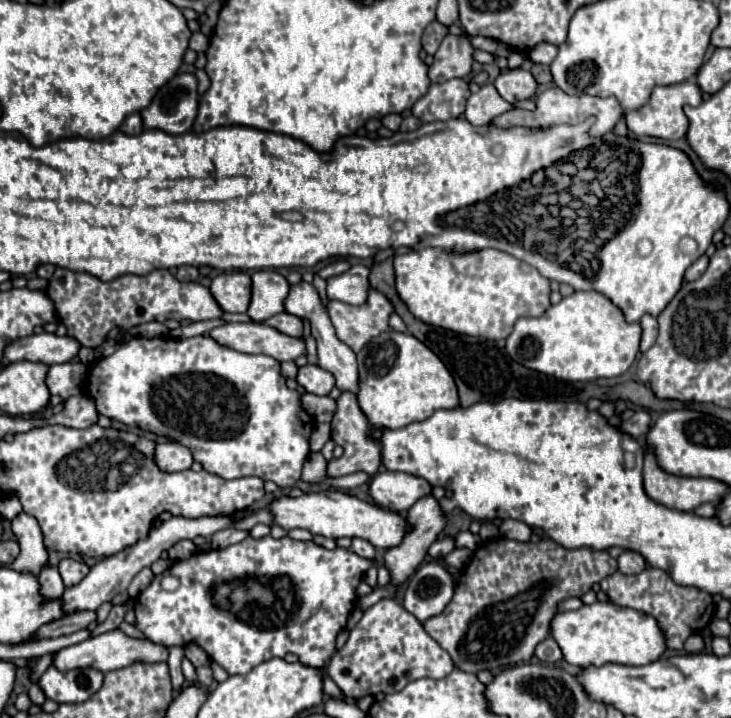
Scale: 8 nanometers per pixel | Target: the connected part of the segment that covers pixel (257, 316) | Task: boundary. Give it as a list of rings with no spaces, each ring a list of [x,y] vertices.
[[[255,272],[253,274],[253,288],[251,288],[251,304],[249,304],[249,318],[255,322],[263,322],[279,312],[283,312],[283,300],[289,292],[287,280],[277,272]]]

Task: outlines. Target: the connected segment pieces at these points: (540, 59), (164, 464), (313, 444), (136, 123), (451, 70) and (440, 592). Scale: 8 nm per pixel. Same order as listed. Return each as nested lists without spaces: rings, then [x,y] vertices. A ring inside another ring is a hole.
[[[539,44],[529,52],[529,58],[537,64],[551,64],[557,54],[557,48],[553,44]]]
[[[167,442],[167,444],[157,444],[155,448],[155,458],[157,466],[165,472],[179,472],[179,470],[189,470],[193,464],[193,454],[189,448],[177,442]]]
[[[317,424],[309,440],[310,451],[320,452],[327,440],[329,440],[329,424]]]
[[[139,114],[127,116],[125,122],[123,122],[123,126],[121,126],[121,132],[125,132],[125,134],[141,134],[141,132],[143,132],[141,116],[139,116]]]
[[[447,34],[435,52],[435,62],[429,68],[431,82],[447,82],[451,78],[465,78],[471,74],[473,46],[465,36]]]
[[[437,562],[423,564],[415,576],[409,580],[403,606],[419,622],[433,618],[443,612],[443,608],[453,598],[453,580],[445,566]]]

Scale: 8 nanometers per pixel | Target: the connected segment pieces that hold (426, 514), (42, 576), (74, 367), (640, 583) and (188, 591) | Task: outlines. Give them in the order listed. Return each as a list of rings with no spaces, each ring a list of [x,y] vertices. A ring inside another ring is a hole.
[[[429,494],[429,496],[419,498],[419,502],[415,502],[415,506],[411,506],[411,508],[407,510],[407,522],[413,526],[413,532],[409,532],[409,534],[405,536],[405,540],[403,540],[401,546],[385,550],[385,566],[387,566],[389,572],[391,572],[391,582],[389,582],[385,588],[373,590],[371,594],[359,598],[359,608],[361,608],[363,612],[365,612],[367,608],[371,608],[373,604],[377,604],[381,598],[391,598],[391,596],[395,594],[397,586],[399,586],[401,582],[405,582],[405,580],[417,570],[417,566],[423,562],[423,558],[425,558],[425,554],[427,554],[427,548],[429,548],[429,546],[437,540],[437,536],[443,532],[443,528],[445,528],[445,524],[447,524],[447,514],[441,510],[437,498],[435,498],[433,494]]]
[[[47,564],[41,572],[39,572],[39,582],[41,582],[41,594],[45,598],[59,598],[63,596],[63,580],[61,580],[61,574],[57,570],[57,566],[51,566]]]
[[[73,360],[65,364],[53,364],[47,370],[47,388],[51,394],[59,394],[61,398],[69,398],[81,392],[81,384],[85,380],[85,364]]]
[[[647,566],[641,574],[633,574],[633,576],[615,572],[607,578],[603,578],[601,590],[607,594],[609,602],[613,602],[613,604],[633,608],[633,610],[653,616],[657,620],[659,630],[665,636],[667,648],[671,648],[671,650],[683,650],[685,640],[691,634],[707,628],[715,614],[715,604],[713,604],[713,598],[709,592],[693,588],[693,586],[679,586],[673,582],[673,578],[665,570],[659,570],[653,566]]]
[[[263,536],[259,540],[245,538],[239,544],[197,552],[191,558],[177,562],[177,574],[181,586],[175,592],[165,592],[161,588],[161,578],[155,576],[153,582],[137,596],[137,628],[155,644],[161,646],[201,646],[209,658],[221,664],[229,674],[247,674],[259,662],[271,658],[285,658],[285,654],[295,654],[303,666],[323,670],[329,666],[335,648],[337,634],[345,628],[347,616],[357,600],[357,586],[367,568],[375,562],[357,556],[351,550],[335,548],[325,550],[315,542],[299,542],[289,536],[275,540],[273,536]],[[243,588],[253,588],[253,622],[251,622],[251,600],[249,600],[249,620],[247,610],[241,608],[241,602],[247,604],[247,594]]]

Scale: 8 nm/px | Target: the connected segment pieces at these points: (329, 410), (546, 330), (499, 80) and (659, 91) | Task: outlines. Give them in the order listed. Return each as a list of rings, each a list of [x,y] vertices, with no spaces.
[[[309,392],[301,394],[301,406],[317,422],[331,422],[331,416],[335,412],[335,400],[331,400],[329,396],[317,396]]]
[[[581,290],[563,298],[539,318],[519,318],[507,336],[505,350],[515,362],[541,374],[567,382],[589,382],[623,374],[637,358],[639,338],[639,322],[629,324],[623,312],[603,294]]]
[[[509,70],[509,72],[501,72],[495,78],[495,88],[501,94],[503,100],[507,102],[515,102],[515,100],[527,100],[533,98],[537,92],[537,82],[531,76],[531,72],[527,70]]]
[[[681,82],[681,84],[673,84],[673,86],[655,86],[649,102],[643,108],[639,108],[635,112],[627,112],[627,116],[625,116],[627,128],[637,138],[651,136],[651,138],[659,138],[659,140],[679,140],[687,132],[687,116],[683,114],[683,106],[685,104],[699,106],[701,100],[703,100],[701,90],[693,82]]]

